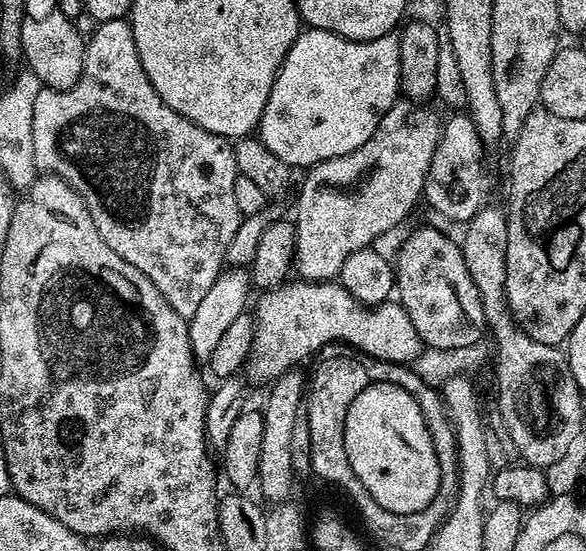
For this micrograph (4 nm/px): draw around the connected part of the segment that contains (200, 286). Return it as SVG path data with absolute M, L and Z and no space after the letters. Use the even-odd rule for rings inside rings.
M127 18L98 23L91 37L86 39L83 51L83 74L77 85L69 90L43 88L40 91L33 107L33 141L33 152L38 169L53 174L57 178L65 179L85 200L105 244L109 244L109 248L113 248L113 252L117 252L117 256L129 260L129 264L133 264L135 268L141 268L141 272L145 272L145 276L149 276L149 280L153 280L153 284L165 296L168 304L181 317L190 320L193 312L197 312L197 308L200 307L201 300L205 300L205 292L209 292L209 288L213 288L213 284L224 269L226 250L229 248L230 241L233 240L234 233L237 232L241 221L241 215L233 197L233 184L239 174L239 169L235 163L235 151L228 139L193 124L193 120L173 112L173 108L169 108L169 104L165 104L165 100L161 100L157 88L153 88L153 84L141 64L141 56L137 52L137 44L133 40L131 23Z

